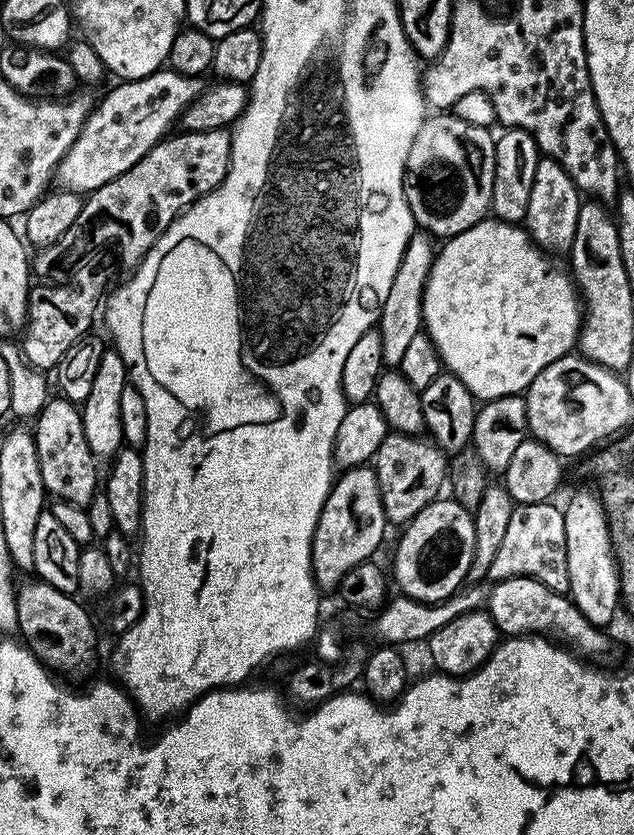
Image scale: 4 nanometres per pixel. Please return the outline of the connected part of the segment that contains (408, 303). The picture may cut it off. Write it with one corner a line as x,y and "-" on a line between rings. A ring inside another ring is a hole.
414,234
402,254
402,262
398,262
398,274
394,274
394,282
390,282
390,294
386,294
386,302
382,306
378,321
382,334
382,358
389,369
399,369
408,343
414,339
414,334
423,329
422,298
437,251
433,237
427,234

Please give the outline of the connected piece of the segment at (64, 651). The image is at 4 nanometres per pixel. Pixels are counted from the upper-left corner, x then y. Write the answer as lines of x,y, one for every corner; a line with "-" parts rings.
39,578
28,579
32,580
21,583
16,590
19,639
49,673
69,681
87,681
87,676
96,668
96,628
91,614
76,601
75,595
62,593

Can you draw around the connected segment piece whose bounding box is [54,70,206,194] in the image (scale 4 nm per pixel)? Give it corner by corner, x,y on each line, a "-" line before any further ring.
161,70
146,78
125,80
117,85
98,100
84,119
74,146
66,150
54,173
57,189
91,194
106,186
106,182
118,178
118,174
126,174
134,162
173,131
186,106
190,106
206,87
201,77
183,76
171,70

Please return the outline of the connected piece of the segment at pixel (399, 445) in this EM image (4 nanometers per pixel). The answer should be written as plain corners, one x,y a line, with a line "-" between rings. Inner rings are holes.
389,431
374,457
382,510
389,525
408,525
430,501
441,495
440,487
445,487
448,475
448,461
446,453
431,439

